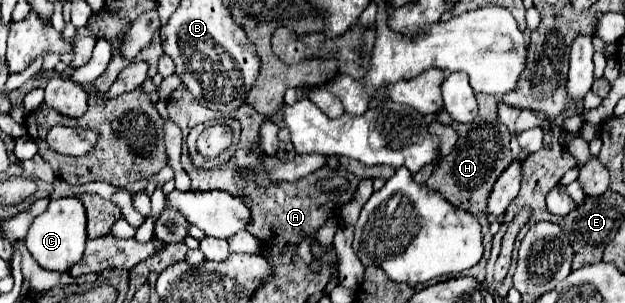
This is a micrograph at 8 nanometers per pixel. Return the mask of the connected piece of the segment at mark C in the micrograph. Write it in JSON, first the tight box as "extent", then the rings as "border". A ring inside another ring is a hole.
{"extent":[26,197,86,273],"border":[[[78,197],[50,199],[48,209],[38,215],[26,235],[26,247],[42,269],[66,273],[84,255],[86,247],[86,209]]]}

